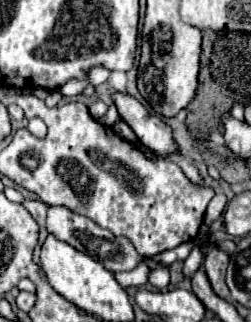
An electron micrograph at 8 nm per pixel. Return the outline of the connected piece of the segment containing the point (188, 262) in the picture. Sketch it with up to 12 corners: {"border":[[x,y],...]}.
{"border":[[196,246],[184,260],[182,274],[192,278],[202,264],[202,252]]}

